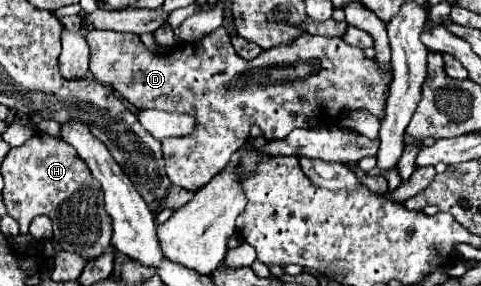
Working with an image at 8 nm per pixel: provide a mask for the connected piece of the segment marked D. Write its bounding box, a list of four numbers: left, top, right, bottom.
[87,26,393,190]

